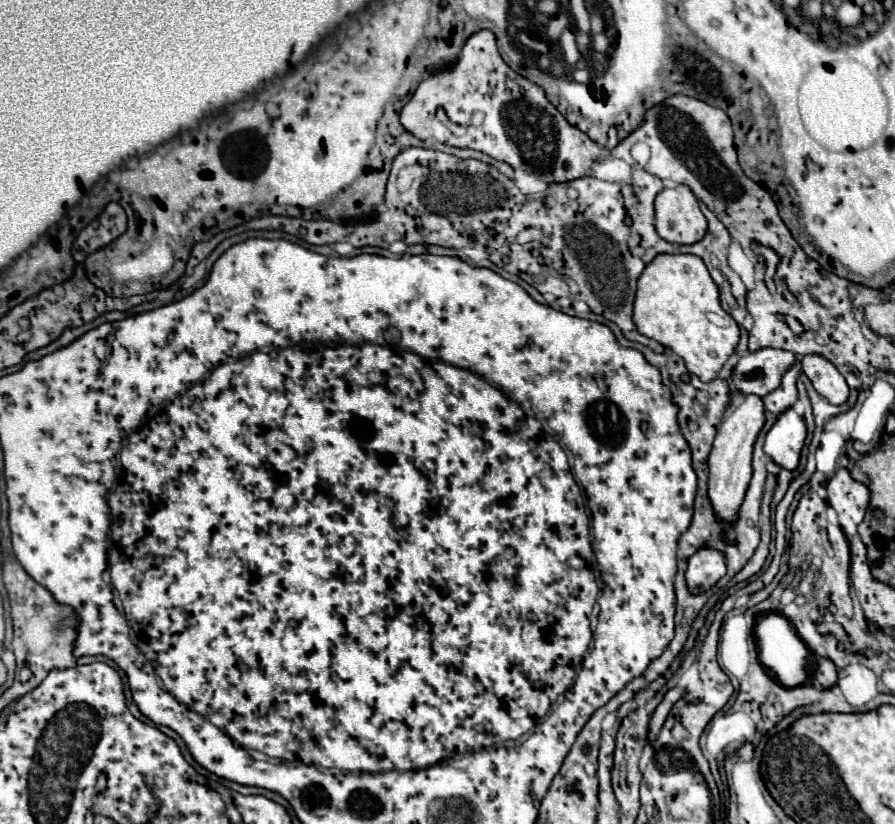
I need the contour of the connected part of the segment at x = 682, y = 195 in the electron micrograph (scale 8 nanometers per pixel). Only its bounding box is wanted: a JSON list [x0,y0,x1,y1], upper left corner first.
[654,184,708,244]

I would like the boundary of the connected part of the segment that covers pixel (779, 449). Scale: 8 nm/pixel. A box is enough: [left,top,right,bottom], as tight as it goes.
[764,410,806,470]

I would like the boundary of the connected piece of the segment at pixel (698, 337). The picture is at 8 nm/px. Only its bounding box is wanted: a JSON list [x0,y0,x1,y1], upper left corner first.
[634,254,740,382]

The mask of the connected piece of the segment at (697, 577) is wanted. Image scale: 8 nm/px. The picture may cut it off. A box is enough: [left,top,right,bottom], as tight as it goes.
[686,548,726,594]

